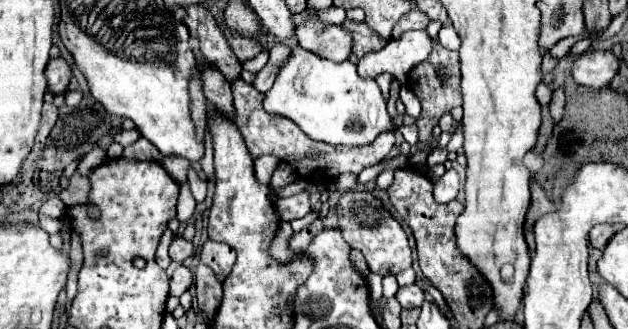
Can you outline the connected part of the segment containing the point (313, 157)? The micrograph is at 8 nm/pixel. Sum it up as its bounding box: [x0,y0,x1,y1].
[231,79,395,177]

